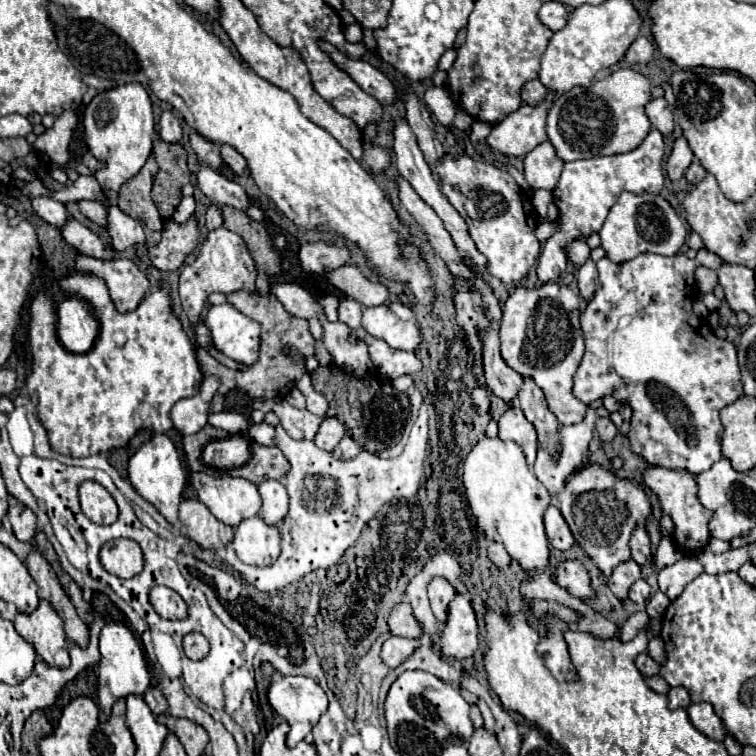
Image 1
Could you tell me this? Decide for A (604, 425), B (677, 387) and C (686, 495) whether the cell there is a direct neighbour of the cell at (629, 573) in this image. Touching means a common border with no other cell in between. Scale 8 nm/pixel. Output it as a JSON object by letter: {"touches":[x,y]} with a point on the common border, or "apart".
{"A":"apart","B":"apart","C":"apart"}

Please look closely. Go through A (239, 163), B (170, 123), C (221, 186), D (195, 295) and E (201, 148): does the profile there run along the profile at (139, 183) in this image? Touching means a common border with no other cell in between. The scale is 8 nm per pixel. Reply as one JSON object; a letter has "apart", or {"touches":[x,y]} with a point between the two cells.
{"A":"apart","B":"apart","C":"apart","D":"apart","E":"apart"}

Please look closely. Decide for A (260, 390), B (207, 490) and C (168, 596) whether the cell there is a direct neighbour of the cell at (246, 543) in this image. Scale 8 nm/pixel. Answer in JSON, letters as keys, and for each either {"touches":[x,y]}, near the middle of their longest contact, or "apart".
{"A":"apart","B":{"touches":[245,519]},"C":"apart"}

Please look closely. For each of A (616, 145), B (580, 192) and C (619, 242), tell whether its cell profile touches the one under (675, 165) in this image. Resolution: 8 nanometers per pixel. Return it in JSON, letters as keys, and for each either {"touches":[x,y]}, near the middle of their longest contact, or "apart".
{"A":"apart","B":{"touches":[664,171]},"C":"apart"}

